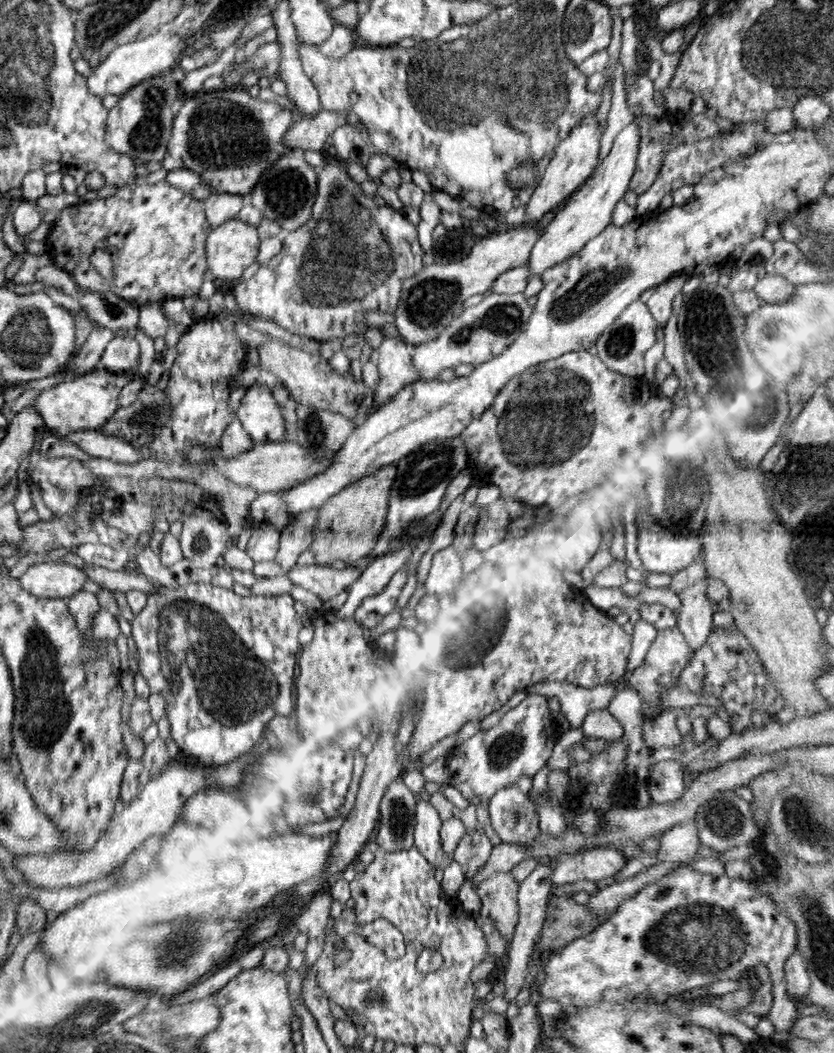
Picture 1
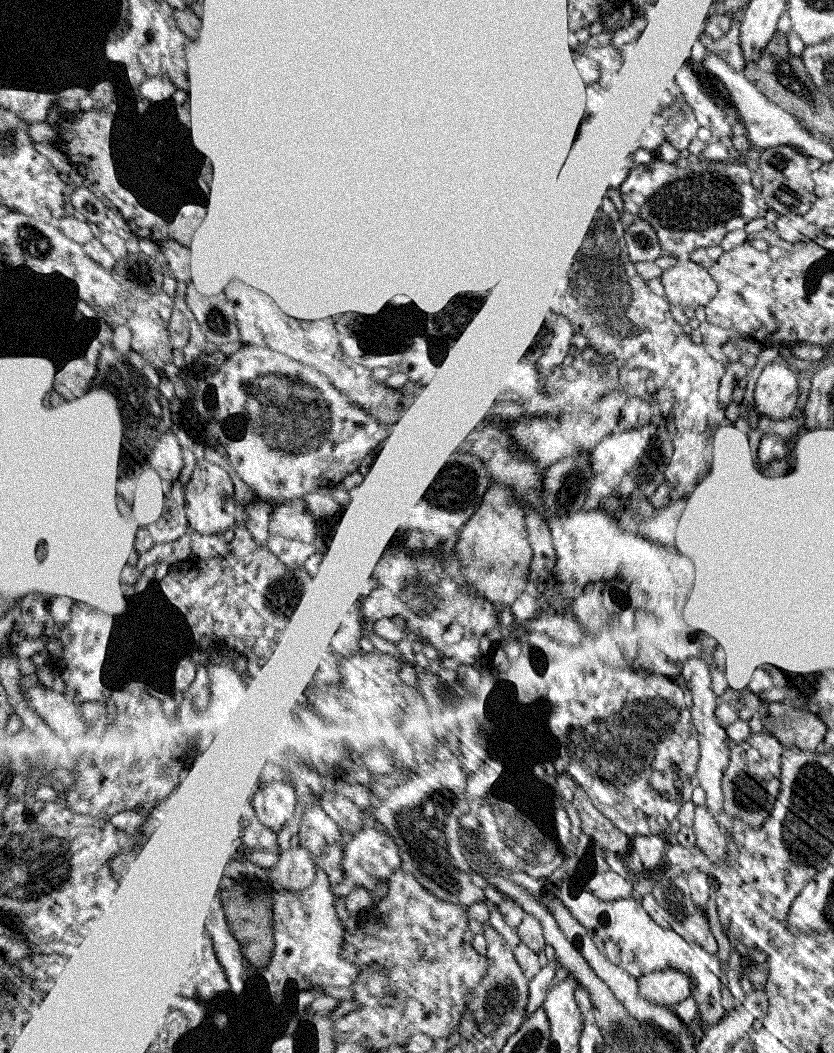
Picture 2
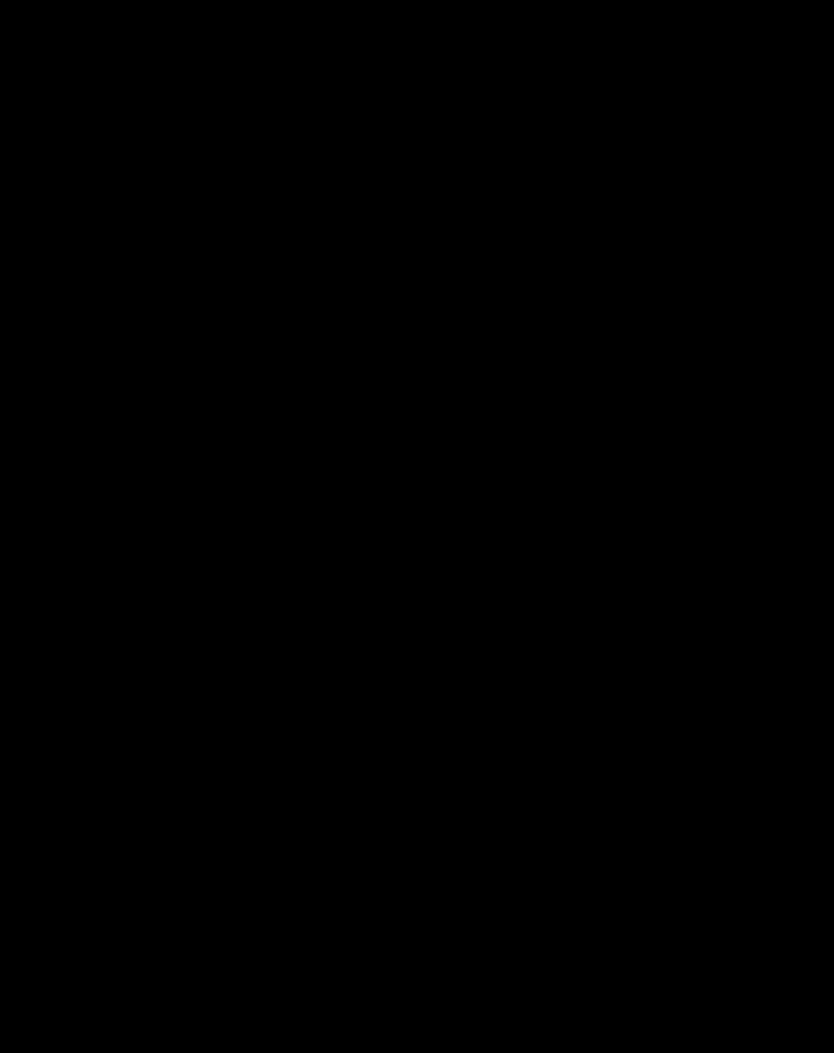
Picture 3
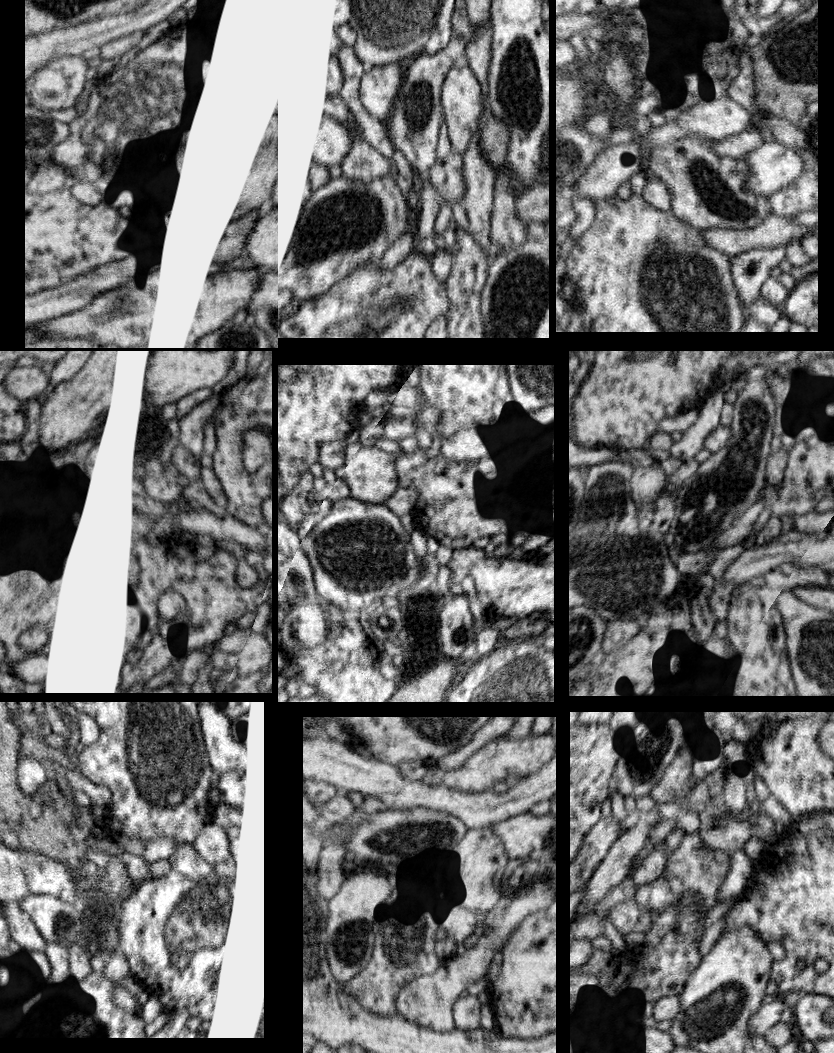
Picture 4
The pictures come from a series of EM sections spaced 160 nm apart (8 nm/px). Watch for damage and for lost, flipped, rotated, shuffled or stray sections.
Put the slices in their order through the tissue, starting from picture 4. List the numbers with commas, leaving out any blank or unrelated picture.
4, 2, 1

